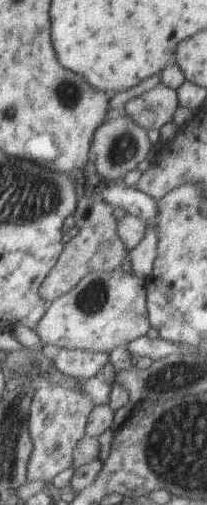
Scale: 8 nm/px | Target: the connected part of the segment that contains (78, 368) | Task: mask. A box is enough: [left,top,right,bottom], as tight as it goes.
[49,348,109,380]

